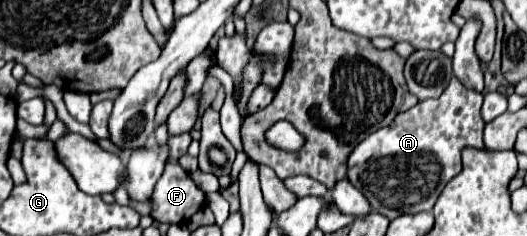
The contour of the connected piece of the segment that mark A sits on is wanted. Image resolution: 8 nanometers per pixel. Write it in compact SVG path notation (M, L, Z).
M453 77L449 87L443 91L439 99L419 101L415 107L399 113L389 127L383 127L365 137L349 155L347 179L367 197L373 211L389 219L395 219L405 213L431 211L443 187L461 171L461 151L465 147L485 149L483 145L485 121L481 119L481 103L483 103L481 93L465 89L459 83L459 79Z

